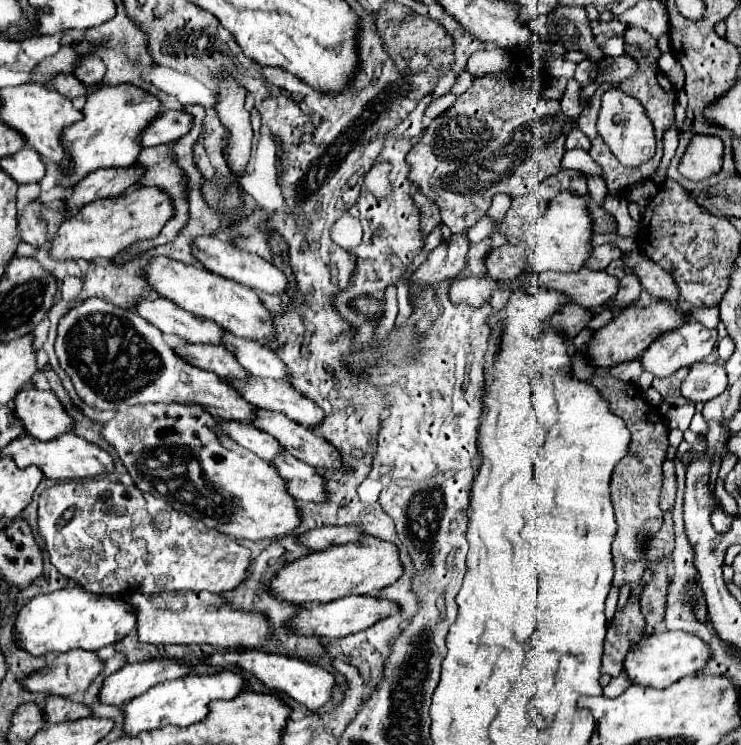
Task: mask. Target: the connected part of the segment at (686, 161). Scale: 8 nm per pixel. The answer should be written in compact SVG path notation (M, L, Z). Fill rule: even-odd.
M694 135L678 171L686 179L699 181L720 173L724 159L724 143L720 137Z

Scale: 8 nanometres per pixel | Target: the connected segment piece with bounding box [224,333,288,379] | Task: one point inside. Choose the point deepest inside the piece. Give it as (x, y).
(261, 361)

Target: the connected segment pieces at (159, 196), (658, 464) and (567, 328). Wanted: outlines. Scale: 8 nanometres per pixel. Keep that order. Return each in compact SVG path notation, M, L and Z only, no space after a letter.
M136 187L120 197L108 197L106 201L94 201L94 205L86 205L76 217L70 217L58 229L50 255L56 259L114 259L118 253L126 251L138 241L154 239L166 225L166 221L174 215L172 197L166 197L162 189L154 187Z
M596 375L590 379L598 391L608 397L610 409L620 415L630 433L630 453L616 465L612 473L612 505L616 513L616 523L618 523L618 533L612 543L612 553L614 553L614 563L616 563L616 575L614 575L614 585L620 589L622 585L634 585L640 581L644 569L646 569L646 557L644 557L644 547L646 547L646 537L644 535L654 535L662 527L662 509L660 509L660 491L662 491L662 463L666 459L668 451L668 427L666 421L660 419L650 419L650 405L640 399L640 391L634 391L634 383L620 381L612 375Z
M564 305L564 309L554 317L554 325L562 327L568 337L578 335L592 321L592 311L582 309L580 305Z

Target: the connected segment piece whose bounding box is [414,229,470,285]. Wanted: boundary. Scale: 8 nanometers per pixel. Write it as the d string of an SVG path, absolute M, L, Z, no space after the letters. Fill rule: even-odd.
M468 229L450 235L436 249L428 253L426 261L416 269L414 281L420 285L420 283L434 283L446 277L456 277L464 267L468 245L470 245Z

